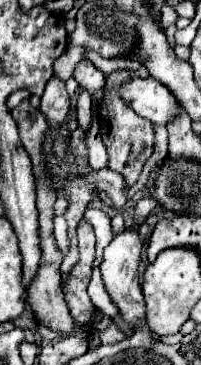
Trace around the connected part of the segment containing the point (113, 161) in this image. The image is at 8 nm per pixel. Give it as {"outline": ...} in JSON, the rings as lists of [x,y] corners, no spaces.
{"outline":[[[114,71],[112,75],[106,77],[106,89],[108,89],[108,99],[104,109],[100,109],[100,123],[102,123],[102,139],[106,145],[106,151],[110,155],[110,169],[120,173],[124,177],[124,185],[132,187],[138,181],[138,175],[148,161],[148,157],[154,151],[154,129],[150,121],[144,121],[138,117],[118,95],[118,87],[132,79],[128,71]]]}

